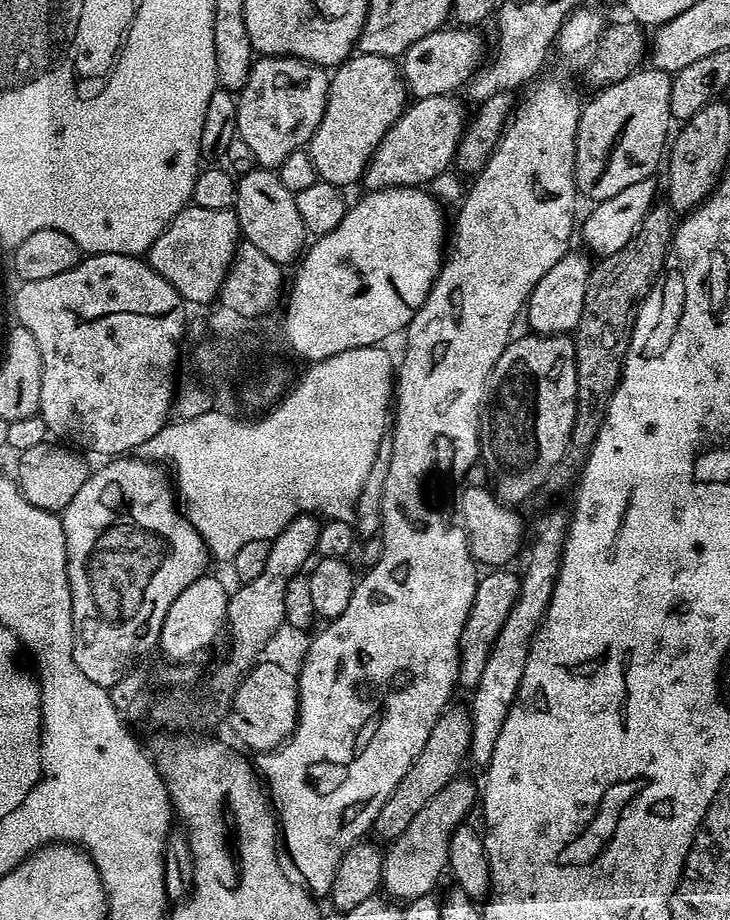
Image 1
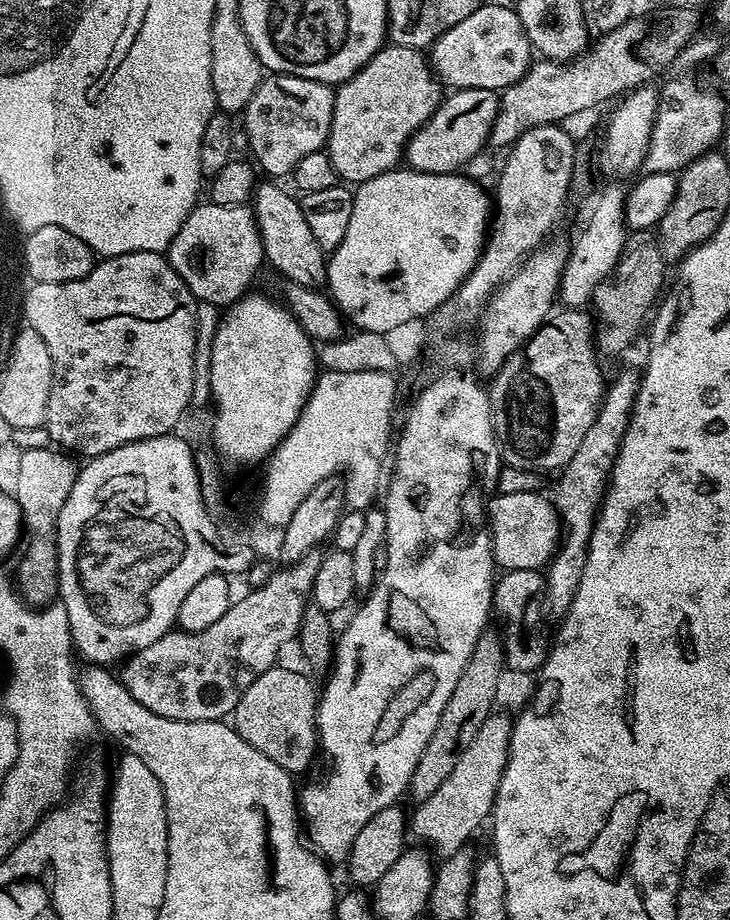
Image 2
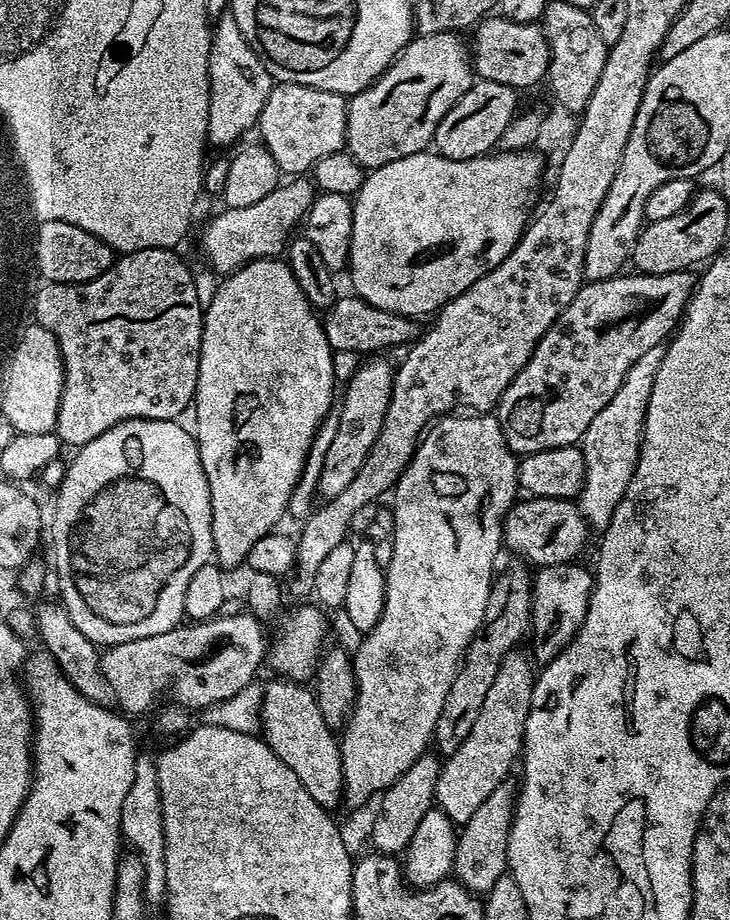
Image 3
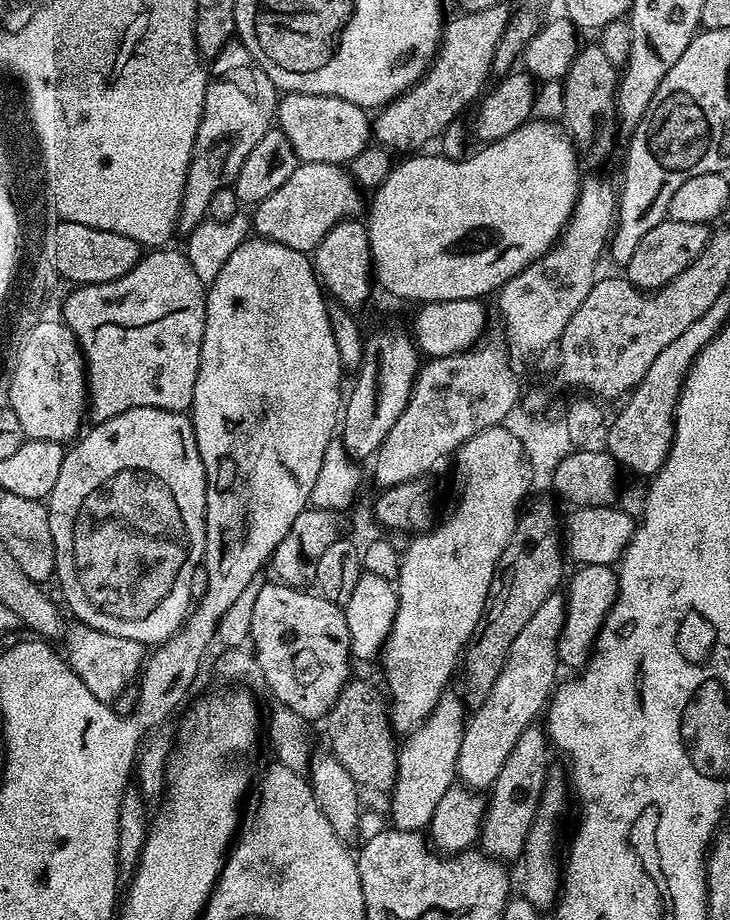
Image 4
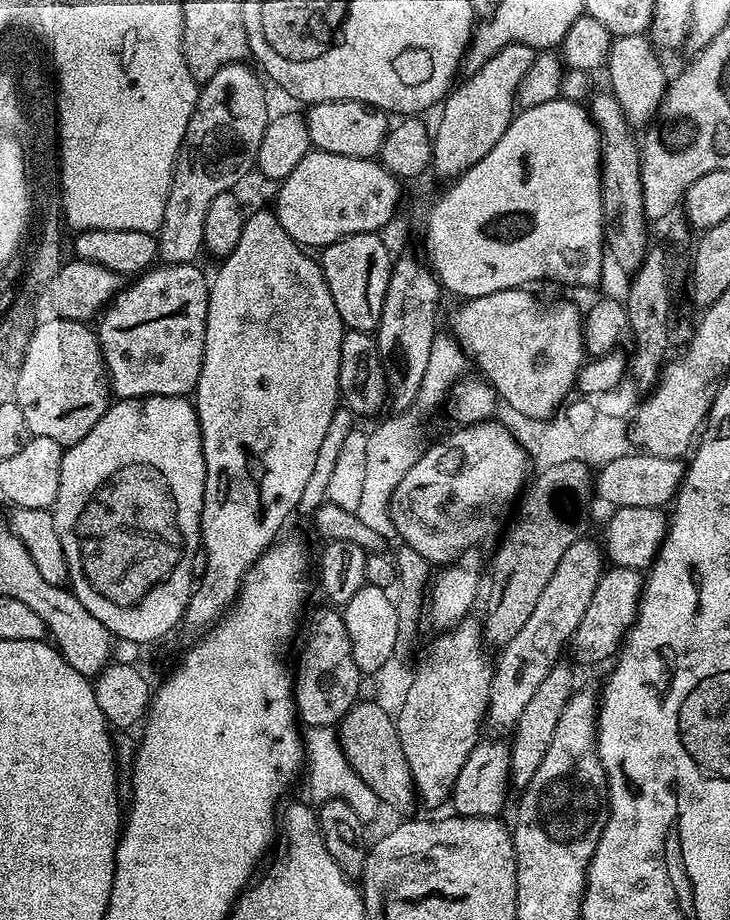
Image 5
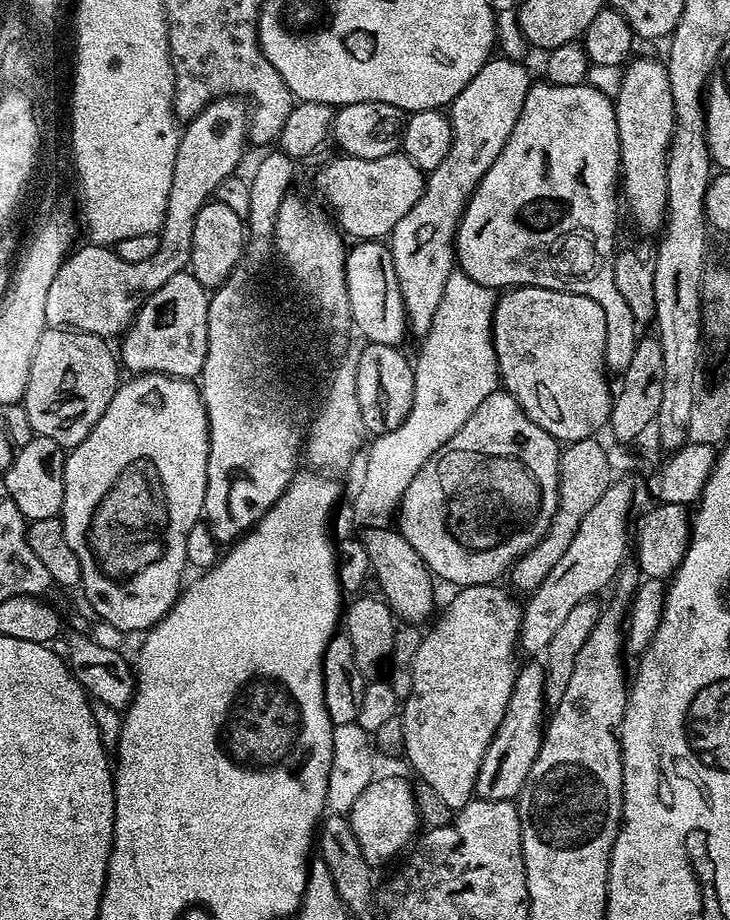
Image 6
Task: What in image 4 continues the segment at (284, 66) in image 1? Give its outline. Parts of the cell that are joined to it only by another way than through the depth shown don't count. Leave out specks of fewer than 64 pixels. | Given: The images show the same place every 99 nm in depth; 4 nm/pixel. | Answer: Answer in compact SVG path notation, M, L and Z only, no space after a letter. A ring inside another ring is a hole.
M289 92L279 97L276 105L275 123L279 131L290 138L297 161L326 162L341 166L351 165L362 150L369 147L374 128L365 109L354 102L346 102L337 96L319 96Z

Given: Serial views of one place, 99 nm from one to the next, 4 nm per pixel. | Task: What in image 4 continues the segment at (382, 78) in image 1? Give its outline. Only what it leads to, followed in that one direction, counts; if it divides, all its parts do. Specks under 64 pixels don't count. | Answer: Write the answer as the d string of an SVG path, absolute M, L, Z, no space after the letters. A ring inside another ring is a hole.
M502 2L486 10L461 11L459 15L447 21L436 59L432 61L424 79L415 88L375 113L374 140L377 145L397 153L404 152L400 154L415 153L435 136L437 139L451 124L457 123L456 115L463 108L471 109L481 99L489 83L488 76L490 77L496 44L507 28L510 8L507 3Z

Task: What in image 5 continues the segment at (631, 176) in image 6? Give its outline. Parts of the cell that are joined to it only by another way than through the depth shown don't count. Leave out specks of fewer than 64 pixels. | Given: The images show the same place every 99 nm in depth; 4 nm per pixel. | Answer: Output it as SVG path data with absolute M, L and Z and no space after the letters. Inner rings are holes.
M645 35L618 36L613 39L605 60L610 82L609 91L622 108L623 116L632 126L647 125L655 117L668 85L668 74L665 74L652 51L653 45Z

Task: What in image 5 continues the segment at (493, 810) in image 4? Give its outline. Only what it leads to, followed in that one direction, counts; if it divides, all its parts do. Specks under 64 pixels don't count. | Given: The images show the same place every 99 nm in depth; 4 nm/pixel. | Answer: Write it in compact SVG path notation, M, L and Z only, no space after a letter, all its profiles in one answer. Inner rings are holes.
M558 662L552 667L550 674L546 674L545 680L538 686L535 694L530 697L526 710L518 714L518 722L511 733L512 740L510 739L512 754L508 779L513 789L523 790L530 782L530 778L534 778L538 766L542 766L542 758L546 758L546 750L550 750L550 742L554 739L558 718L562 718L562 710L566 710L566 702L570 702L573 691L571 670L564 662Z

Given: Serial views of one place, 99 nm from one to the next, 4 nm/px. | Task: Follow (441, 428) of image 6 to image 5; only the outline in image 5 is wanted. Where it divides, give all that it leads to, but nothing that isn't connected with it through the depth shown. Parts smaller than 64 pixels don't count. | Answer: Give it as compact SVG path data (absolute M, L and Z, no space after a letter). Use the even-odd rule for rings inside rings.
M438 334L434 338L434 346L430 346L430 359L426 366L426 374L422 377L422 386L418 386L418 394L414 405L415 410L404 410L399 414L394 414L396 416L384 421L376 429L367 433L366 475L363 477L362 498L359 499L358 508L354 514L358 518L358 522L362 522L362 526L368 527L369 530L374 530L374 534L378 534L381 538L396 536L396 527L390 518L390 498L394 494L398 482L402 482L402 478L406 478L406 470L410 470L410 466L414 466L414 462L418 462L422 451L422 443L420 444L420 416L416 411L432 412L443 400L445 403L449 399L452 389L460 383L462 377L467 373L464 372L467 368L470 368L470 360L464 349L460 347L460 343L451 335Z

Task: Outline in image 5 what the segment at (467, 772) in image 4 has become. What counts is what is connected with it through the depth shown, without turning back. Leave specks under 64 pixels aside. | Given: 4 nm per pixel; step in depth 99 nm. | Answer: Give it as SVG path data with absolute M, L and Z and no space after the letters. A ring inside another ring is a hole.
M576 539L574 546L562 554L562 562L558 562L550 583L542 589L526 626L522 626L522 630L518 630L518 634L514 634L514 638L510 638L510 642L499 649L497 656L500 657L494 660L492 693L486 717L489 725L515 729L518 714L526 710L530 697L561 659L560 651L563 648L565 651L578 622L582 622L582 614L586 614L586 606L590 606L590 598L594 596L600 575L606 571L606 556L601 545L591 544L584 539Z

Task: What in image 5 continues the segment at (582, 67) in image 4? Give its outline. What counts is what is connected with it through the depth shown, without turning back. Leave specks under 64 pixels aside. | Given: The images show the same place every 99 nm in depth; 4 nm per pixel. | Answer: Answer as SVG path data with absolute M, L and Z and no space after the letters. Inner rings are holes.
M603 90L593 98L590 103L590 115L600 132L600 158L602 161L602 175L600 177L600 189L602 190L602 210L604 211L604 246L609 257L616 259L616 264L625 274L635 272L642 262L642 258L648 253L650 241L648 241L648 227L650 221L644 215L644 203L642 202L642 184L640 182L640 150L637 137L632 137L633 127L623 116L622 108L608 90Z

